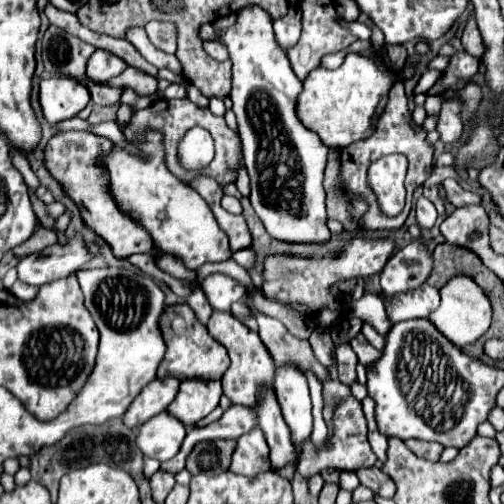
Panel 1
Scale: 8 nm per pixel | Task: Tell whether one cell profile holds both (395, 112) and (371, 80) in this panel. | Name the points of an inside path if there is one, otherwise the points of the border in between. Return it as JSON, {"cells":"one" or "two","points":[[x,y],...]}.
{"cells":"two","points":[[385,101],[387,98],[389,98],[390,89],[396,83],[403,82]]}

